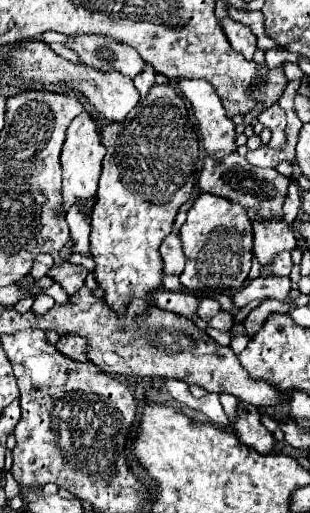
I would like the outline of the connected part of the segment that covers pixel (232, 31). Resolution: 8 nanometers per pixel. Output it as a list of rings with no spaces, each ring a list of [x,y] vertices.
[[[226,19],[222,27],[224,27],[224,33],[226,33],[232,49],[242,53],[244,59],[252,61],[252,57],[256,53],[256,35],[250,31],[250,27],[246,27],[238,21],[232,21],[232,19]]]

